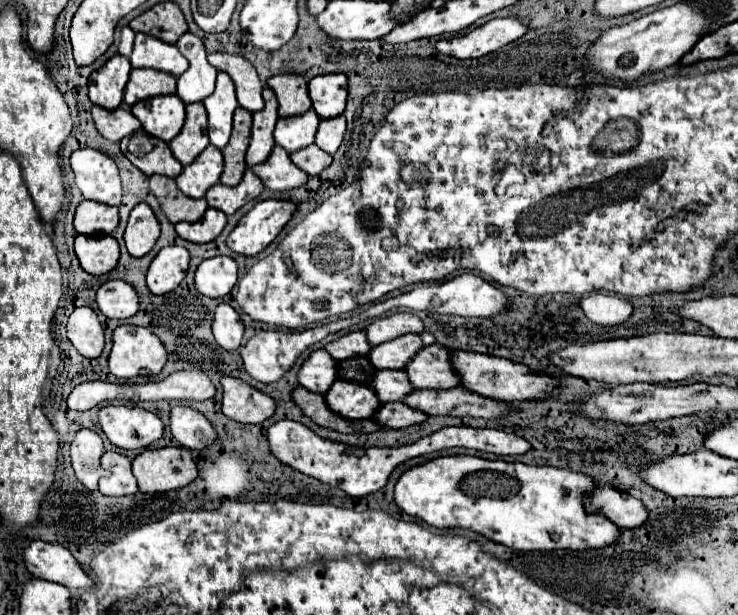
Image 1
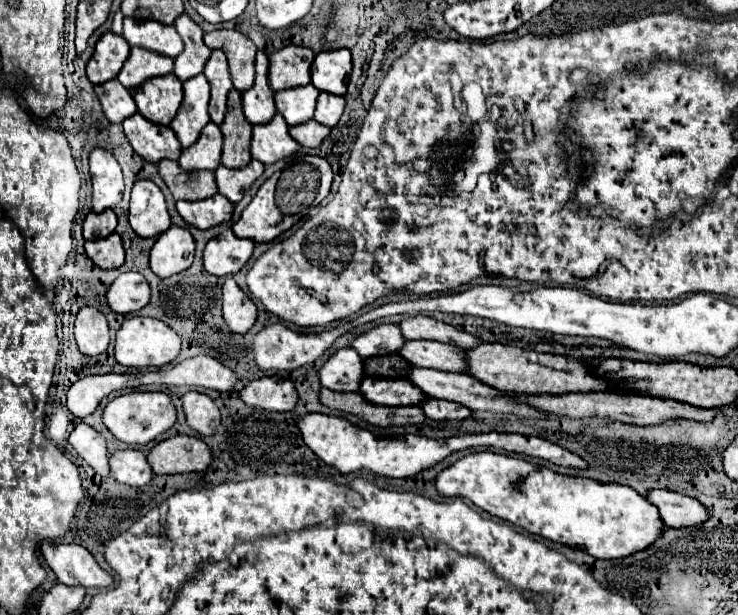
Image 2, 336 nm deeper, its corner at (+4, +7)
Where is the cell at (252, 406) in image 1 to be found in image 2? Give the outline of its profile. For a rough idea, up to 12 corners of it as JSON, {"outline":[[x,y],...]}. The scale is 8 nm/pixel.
{"outline":[[278,375],[250,381],[240,391],[246,405],[292,411],[294,383]]}

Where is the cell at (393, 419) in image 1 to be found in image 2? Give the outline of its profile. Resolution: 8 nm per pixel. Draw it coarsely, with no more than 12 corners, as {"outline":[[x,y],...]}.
{"outline":[[424,401],[428,419],[462,421],[472,415],[454,401]]}

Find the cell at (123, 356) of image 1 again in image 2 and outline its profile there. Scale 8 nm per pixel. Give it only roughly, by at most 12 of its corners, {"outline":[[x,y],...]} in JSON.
{"outline":[[130,317],[116,333],[116,361],[162,367],[180,335],[154,317]]}

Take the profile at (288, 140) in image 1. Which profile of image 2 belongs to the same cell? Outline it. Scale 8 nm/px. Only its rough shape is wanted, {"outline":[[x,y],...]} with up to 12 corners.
{"outline":[[312,83],[278,91],[276,109],[290,127],[314,115]]}

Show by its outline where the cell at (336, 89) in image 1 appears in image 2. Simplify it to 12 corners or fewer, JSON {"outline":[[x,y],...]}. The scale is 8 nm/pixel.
{"outline":[[348,49],[322,51],[312,63],[320,91],[344,95],[352,61]]}

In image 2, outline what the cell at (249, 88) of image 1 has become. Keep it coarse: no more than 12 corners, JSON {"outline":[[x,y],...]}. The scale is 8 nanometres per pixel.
{"outline":[[236,29],[204,35],[210,49],[228,57],[238,91],[254,85],[256,45]]}

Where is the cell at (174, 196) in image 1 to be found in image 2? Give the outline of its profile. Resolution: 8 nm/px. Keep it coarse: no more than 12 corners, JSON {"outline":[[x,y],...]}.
{"outline":[[162,159],[160,177],[174,199],[218,193],[214,171],[188,173]]}

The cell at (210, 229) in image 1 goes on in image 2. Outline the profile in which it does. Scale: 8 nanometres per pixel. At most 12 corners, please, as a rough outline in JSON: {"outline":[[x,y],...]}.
{"outline":[[216,193],[202,201],[178,201],[192,227],[210,229],[230,221],[234,205]]}

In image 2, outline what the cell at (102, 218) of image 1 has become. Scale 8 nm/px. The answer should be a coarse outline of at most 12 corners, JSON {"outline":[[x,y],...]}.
{"outline":[[112,209],[88,213],[84,239],[102,239],[114,233],[116,215]]}

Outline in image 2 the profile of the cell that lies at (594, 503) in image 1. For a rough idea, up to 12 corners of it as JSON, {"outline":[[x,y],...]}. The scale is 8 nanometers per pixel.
{"outline":[[654,489],[648,501],[666,527],[700,525],[710,511],[698,499]]}

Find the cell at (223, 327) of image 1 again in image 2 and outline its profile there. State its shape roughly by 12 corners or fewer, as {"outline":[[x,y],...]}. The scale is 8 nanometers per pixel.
{"outline":[[232,277],[222,285],[224,319],[234,333],[256,321],[254,301]]}

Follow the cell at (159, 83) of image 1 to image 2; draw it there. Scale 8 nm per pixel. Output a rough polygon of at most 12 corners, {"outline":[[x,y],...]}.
{"outline":[[132,47],[118,81],[132,89],[172,73],[170,57]]}

